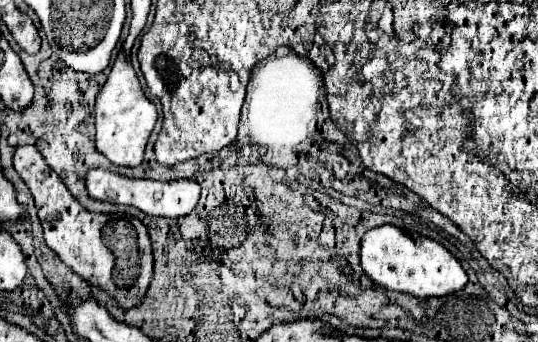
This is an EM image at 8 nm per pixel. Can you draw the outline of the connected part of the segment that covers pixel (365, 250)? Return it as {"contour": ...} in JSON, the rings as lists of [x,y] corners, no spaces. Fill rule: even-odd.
{"contour":[[[394,225],[374,227],[360,241],[360,263],[368,279],[390,291],[402,291],[414,297],[442,297],[460,291],[466,283],[466,271],[458,259],[432,239],[416,243],[408,233]]]}

